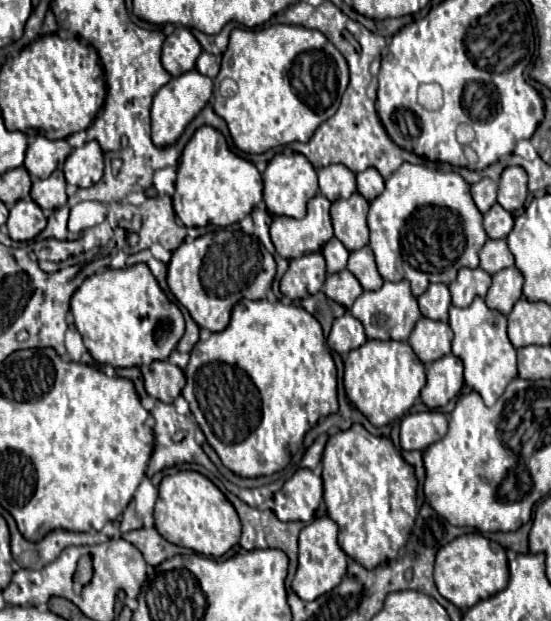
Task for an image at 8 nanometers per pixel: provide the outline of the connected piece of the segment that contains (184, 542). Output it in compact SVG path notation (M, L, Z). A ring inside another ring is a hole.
M178 471L166 475L158 485L158 499L154 505L156 531L178 547L192 549L204 557L222 557L240 539L240 519L230 501L220 489L196 471Z

